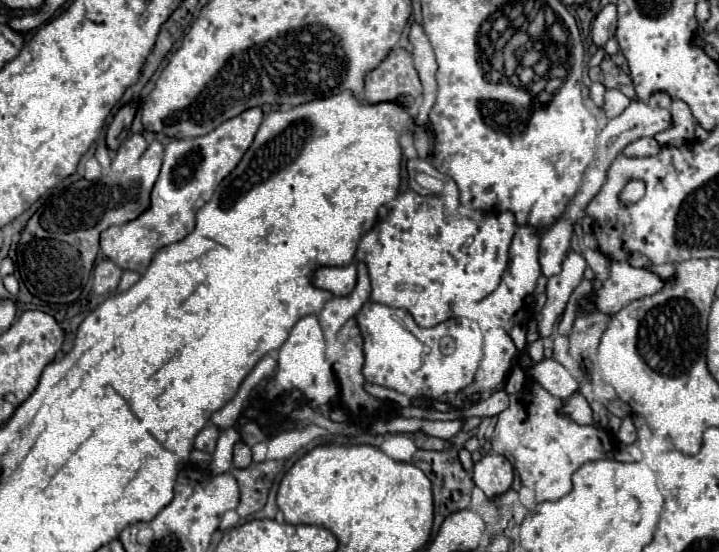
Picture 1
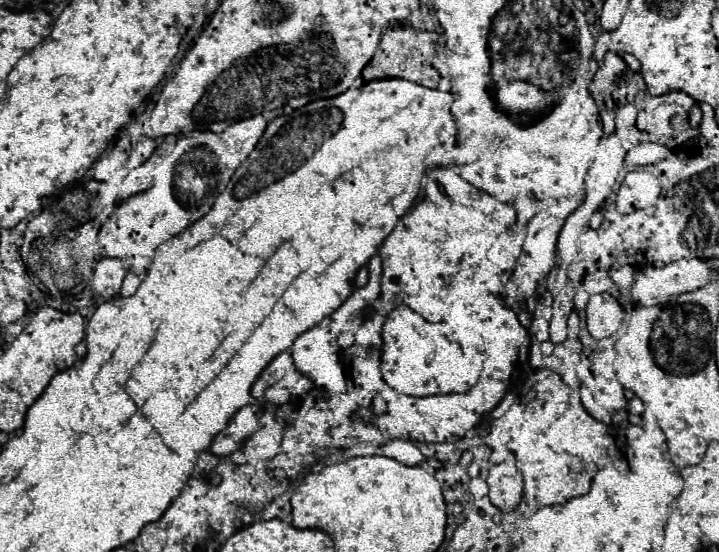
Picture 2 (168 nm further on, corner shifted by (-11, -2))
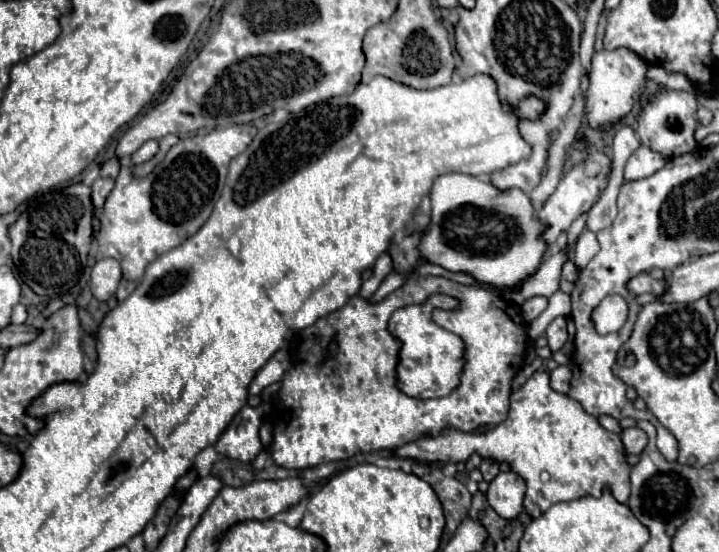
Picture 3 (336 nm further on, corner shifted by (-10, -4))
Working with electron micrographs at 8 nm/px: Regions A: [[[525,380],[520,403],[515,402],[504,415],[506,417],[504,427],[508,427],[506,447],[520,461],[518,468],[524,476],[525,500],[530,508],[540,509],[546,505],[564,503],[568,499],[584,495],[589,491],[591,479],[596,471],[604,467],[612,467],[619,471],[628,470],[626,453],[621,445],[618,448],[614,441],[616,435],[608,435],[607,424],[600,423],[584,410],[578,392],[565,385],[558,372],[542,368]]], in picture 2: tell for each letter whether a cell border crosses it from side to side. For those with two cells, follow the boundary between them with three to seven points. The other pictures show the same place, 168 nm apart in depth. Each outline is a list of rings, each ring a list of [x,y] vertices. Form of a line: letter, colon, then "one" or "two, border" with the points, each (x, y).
A: one

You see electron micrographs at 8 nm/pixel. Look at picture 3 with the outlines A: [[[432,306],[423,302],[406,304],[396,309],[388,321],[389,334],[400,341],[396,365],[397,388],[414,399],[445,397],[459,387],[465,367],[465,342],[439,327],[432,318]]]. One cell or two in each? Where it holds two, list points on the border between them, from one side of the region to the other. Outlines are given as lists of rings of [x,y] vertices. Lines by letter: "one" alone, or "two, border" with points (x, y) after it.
A: one

